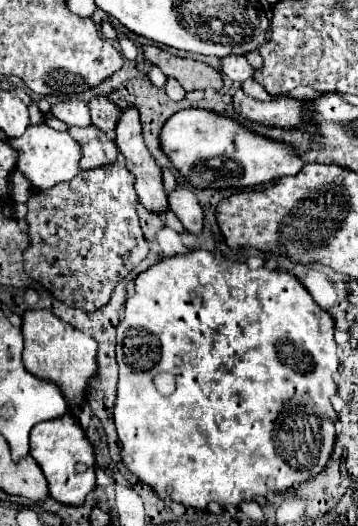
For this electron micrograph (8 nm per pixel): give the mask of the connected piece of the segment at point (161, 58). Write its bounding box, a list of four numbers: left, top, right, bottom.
[142,45,222,91]

